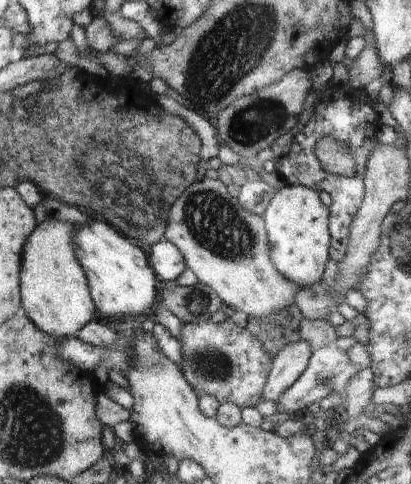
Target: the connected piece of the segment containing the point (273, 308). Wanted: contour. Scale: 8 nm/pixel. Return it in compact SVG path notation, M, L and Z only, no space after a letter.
M204 177L190 184L173 202L168 220L170 222L166 226L164 238L178 247L186 260L186 266L196 274L198 281L212 288L224 306L228 305L235 311L244 312L248 317L266 318L294 302L299 288L276 270L270 258L264 219L240 206L239 199L230 196L227 185L218 179Z

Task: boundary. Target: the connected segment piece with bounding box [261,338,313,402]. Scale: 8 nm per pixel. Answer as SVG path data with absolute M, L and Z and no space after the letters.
M306 340L287 344L272 359L272 370L264 384L261 400L276 402L278 396L308 368L312 348Z

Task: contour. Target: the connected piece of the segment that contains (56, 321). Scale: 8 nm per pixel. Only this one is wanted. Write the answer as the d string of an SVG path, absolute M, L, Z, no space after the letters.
M47 217L42 223L38 223L38 226L32 230L30 236L26 239L26 244L24 244L24 250L22 253L22 262L20 269L19 278L19 289L21 294L21 307L24 308L26 316L39 328L42 332L49 334L50 336L55 336L56 338L68 338L76 337L77 332L84 328L88 322L94 318L94 314L99 312L90 296L90 290L88 290L88 282L84 274L83 268L76 258L77 254L74 252L74 232L77 224L73 224L70 221L60 220L60 218Z

